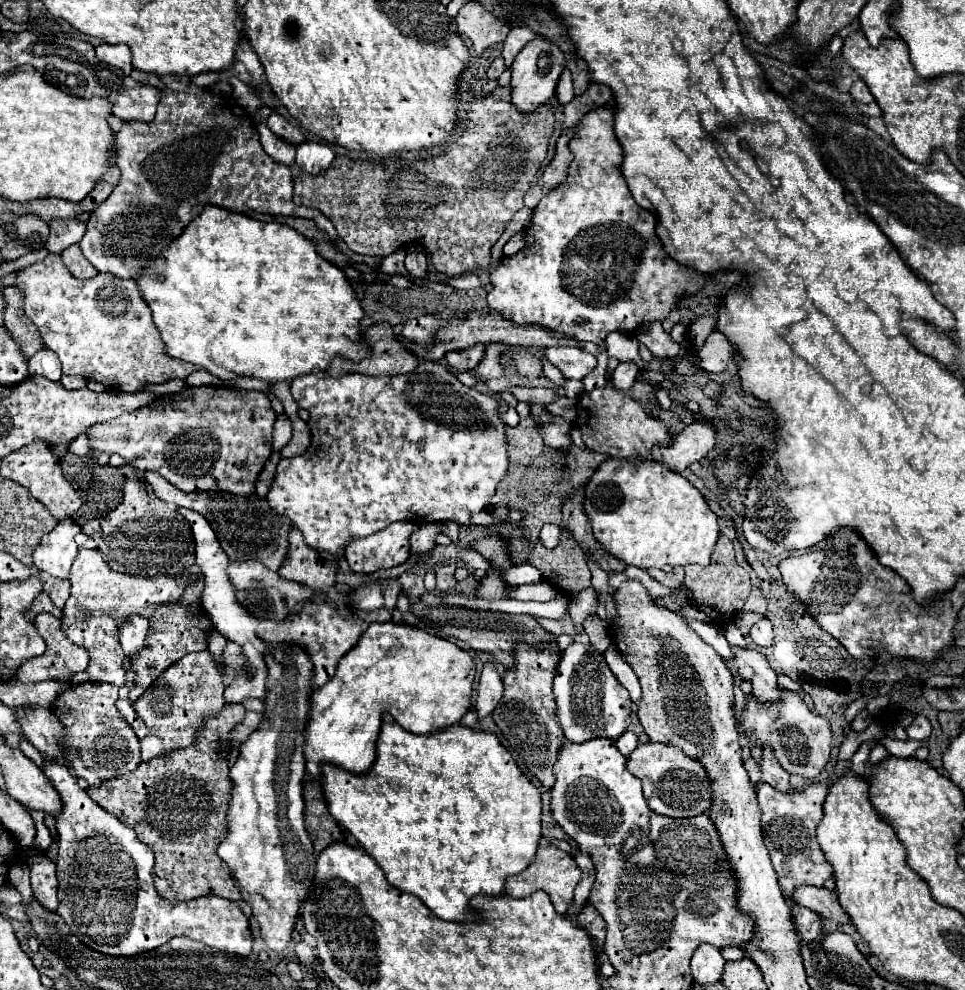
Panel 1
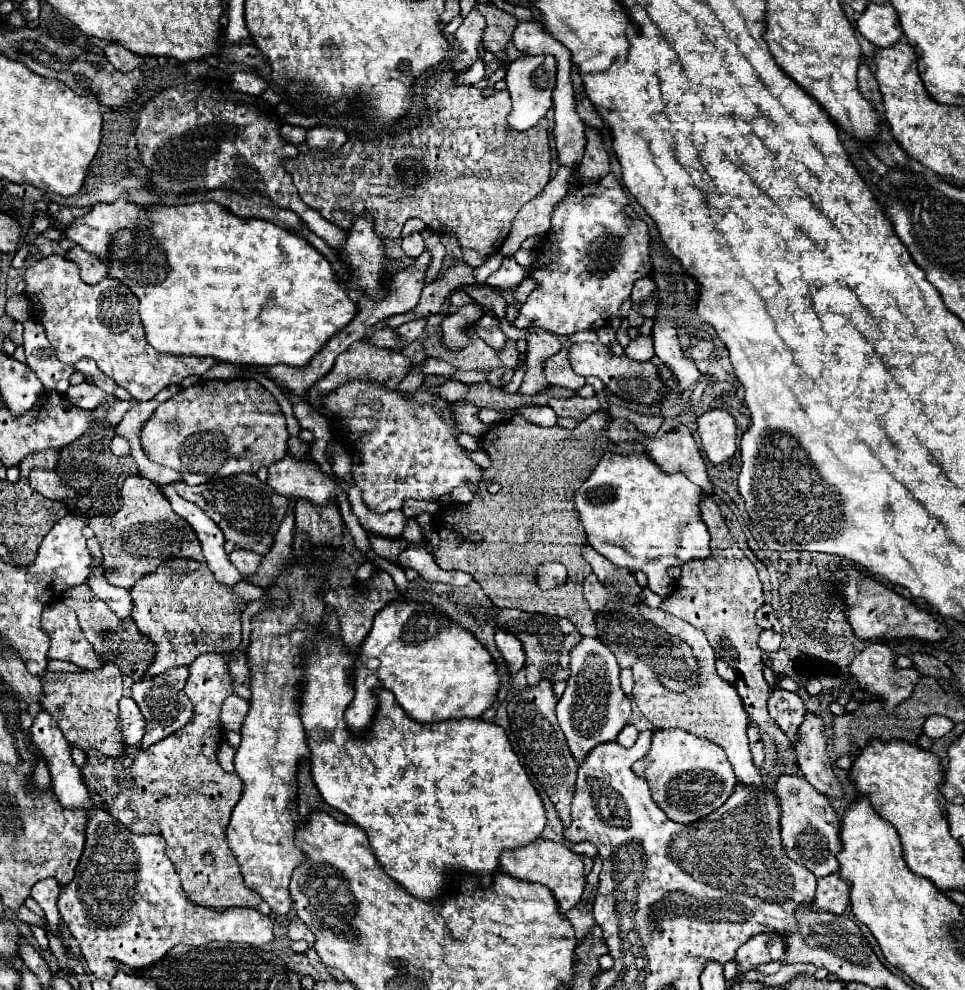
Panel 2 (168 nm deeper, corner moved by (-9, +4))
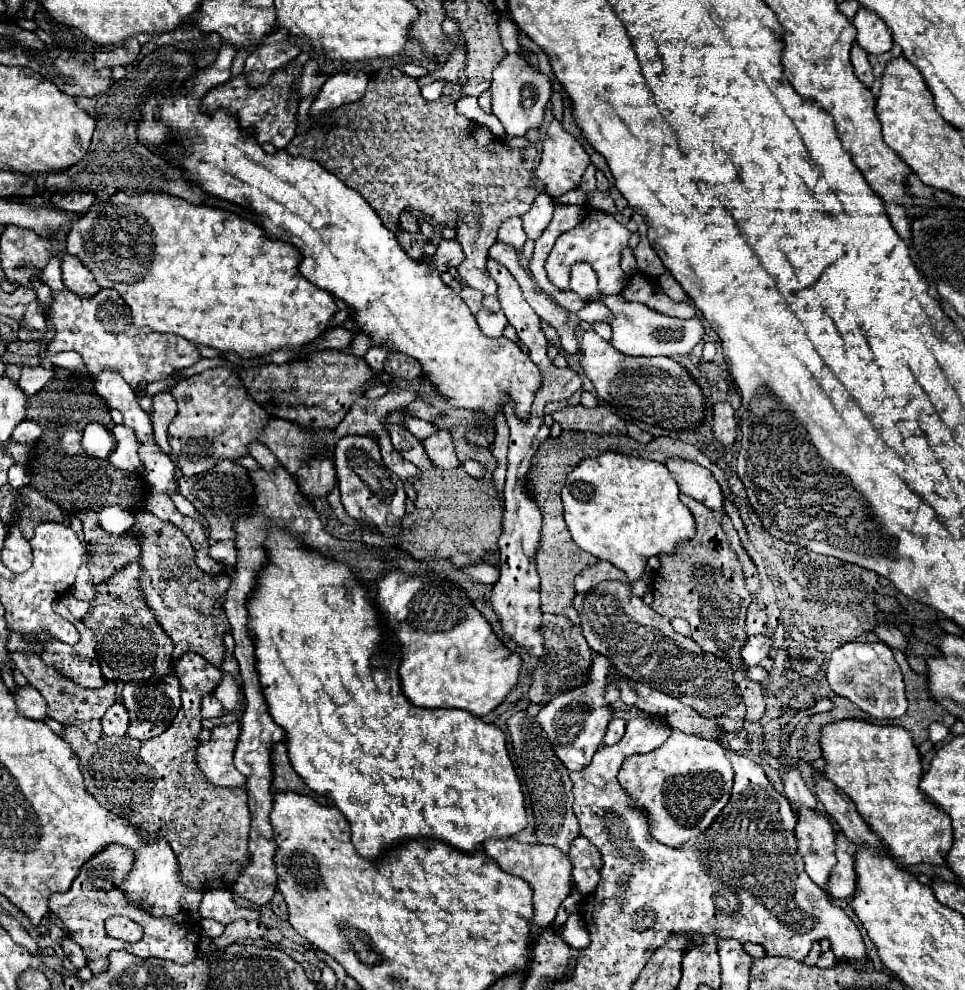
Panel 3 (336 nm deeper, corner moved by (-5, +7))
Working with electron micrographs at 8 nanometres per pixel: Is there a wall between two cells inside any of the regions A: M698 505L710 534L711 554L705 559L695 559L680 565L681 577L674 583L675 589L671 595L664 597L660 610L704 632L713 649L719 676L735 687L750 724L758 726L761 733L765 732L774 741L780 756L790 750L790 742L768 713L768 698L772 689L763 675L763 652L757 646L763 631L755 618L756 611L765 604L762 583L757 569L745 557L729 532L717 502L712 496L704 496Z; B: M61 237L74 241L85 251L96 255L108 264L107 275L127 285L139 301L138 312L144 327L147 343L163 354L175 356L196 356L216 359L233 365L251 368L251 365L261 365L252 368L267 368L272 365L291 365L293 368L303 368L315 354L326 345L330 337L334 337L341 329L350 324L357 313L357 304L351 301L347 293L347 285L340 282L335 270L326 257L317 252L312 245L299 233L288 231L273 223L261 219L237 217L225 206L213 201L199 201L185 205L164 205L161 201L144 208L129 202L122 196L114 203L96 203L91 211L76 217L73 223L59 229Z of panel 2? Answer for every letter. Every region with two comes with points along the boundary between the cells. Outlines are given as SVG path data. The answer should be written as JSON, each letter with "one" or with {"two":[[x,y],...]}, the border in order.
{"A":"one","B":{"two":[[146,208],[147,224],[133,223],[120,229],[110,240],[105,261]]}}

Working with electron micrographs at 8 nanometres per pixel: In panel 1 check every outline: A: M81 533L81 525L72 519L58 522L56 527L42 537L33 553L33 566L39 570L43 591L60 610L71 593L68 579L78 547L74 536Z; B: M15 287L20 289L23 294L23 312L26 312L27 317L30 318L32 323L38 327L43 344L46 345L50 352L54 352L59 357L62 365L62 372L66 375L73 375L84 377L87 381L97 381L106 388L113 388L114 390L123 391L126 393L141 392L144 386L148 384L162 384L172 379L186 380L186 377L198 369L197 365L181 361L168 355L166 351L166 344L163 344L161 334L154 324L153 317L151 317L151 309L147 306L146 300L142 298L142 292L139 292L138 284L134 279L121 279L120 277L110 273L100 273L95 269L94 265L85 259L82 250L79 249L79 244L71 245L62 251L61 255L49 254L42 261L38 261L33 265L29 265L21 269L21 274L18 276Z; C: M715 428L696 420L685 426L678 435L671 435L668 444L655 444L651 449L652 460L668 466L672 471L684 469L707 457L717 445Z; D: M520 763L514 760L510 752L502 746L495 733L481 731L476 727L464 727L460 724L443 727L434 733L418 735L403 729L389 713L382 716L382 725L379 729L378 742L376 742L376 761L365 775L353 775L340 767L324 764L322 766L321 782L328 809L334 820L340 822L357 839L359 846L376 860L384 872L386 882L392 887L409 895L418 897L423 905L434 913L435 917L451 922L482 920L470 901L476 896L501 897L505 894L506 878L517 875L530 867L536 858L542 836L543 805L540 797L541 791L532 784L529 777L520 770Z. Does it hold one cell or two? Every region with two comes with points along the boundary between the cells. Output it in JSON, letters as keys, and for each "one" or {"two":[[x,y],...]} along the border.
{"A":{"two":[[39,572],[44,571],[54,577],[67,579]]},"B":{"two":[[59,255],[63,264],[78,278],[89,278],[99,272]]},"C":"one","D":"one"}

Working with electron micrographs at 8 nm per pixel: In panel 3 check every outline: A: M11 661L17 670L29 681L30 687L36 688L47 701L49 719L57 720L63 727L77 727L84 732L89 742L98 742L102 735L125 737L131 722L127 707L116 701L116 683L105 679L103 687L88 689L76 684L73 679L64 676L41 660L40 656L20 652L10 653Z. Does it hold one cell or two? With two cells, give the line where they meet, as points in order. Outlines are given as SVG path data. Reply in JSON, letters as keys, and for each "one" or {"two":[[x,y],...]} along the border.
{"A":{"two":[[116,701],[101,718],[102,734]]}}

